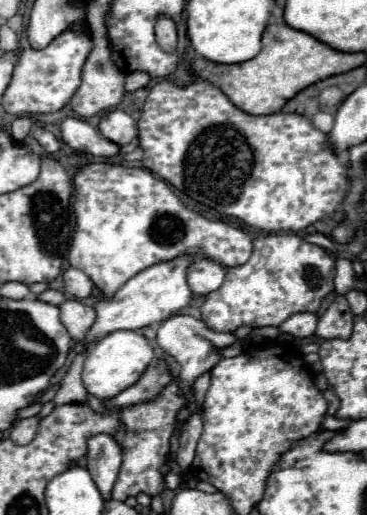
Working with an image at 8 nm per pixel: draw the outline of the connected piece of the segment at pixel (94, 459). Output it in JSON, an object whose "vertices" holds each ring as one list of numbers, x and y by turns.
{"vertices":[[95,435,87,439,87,471,91,473,103,499,111,497,111,489,117,481,123,449,113,435]]}

